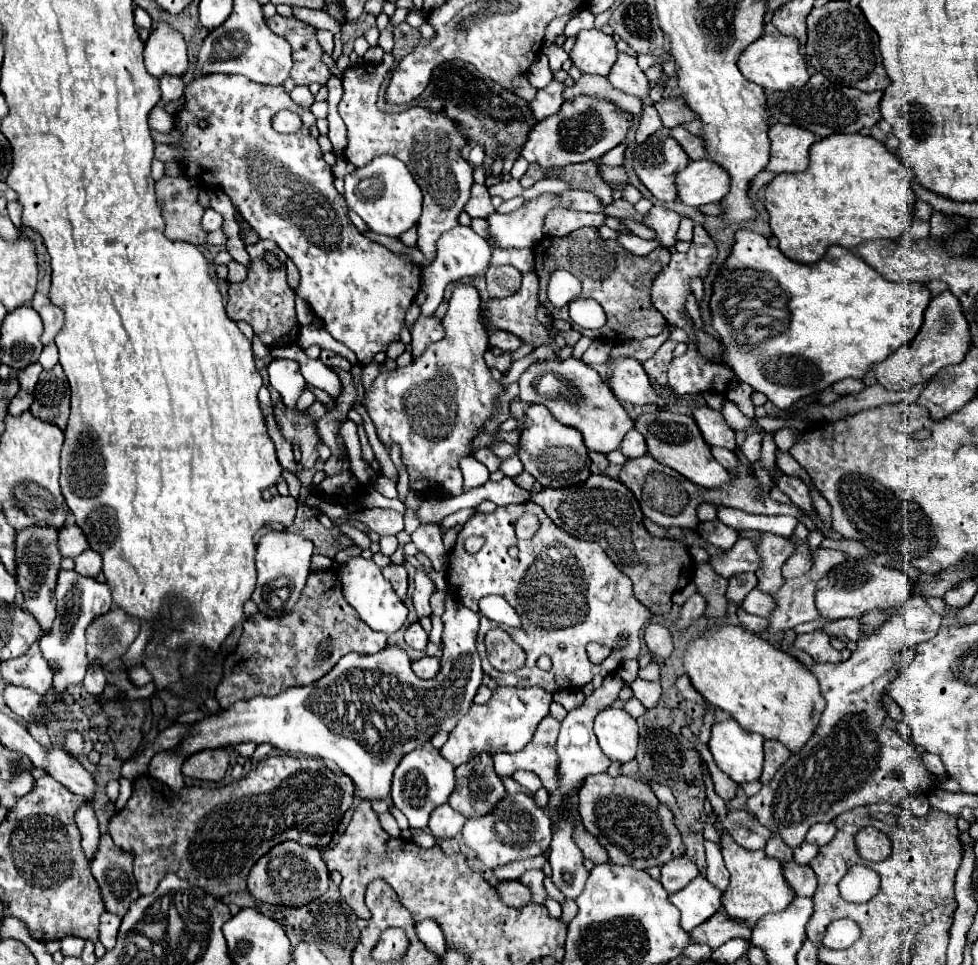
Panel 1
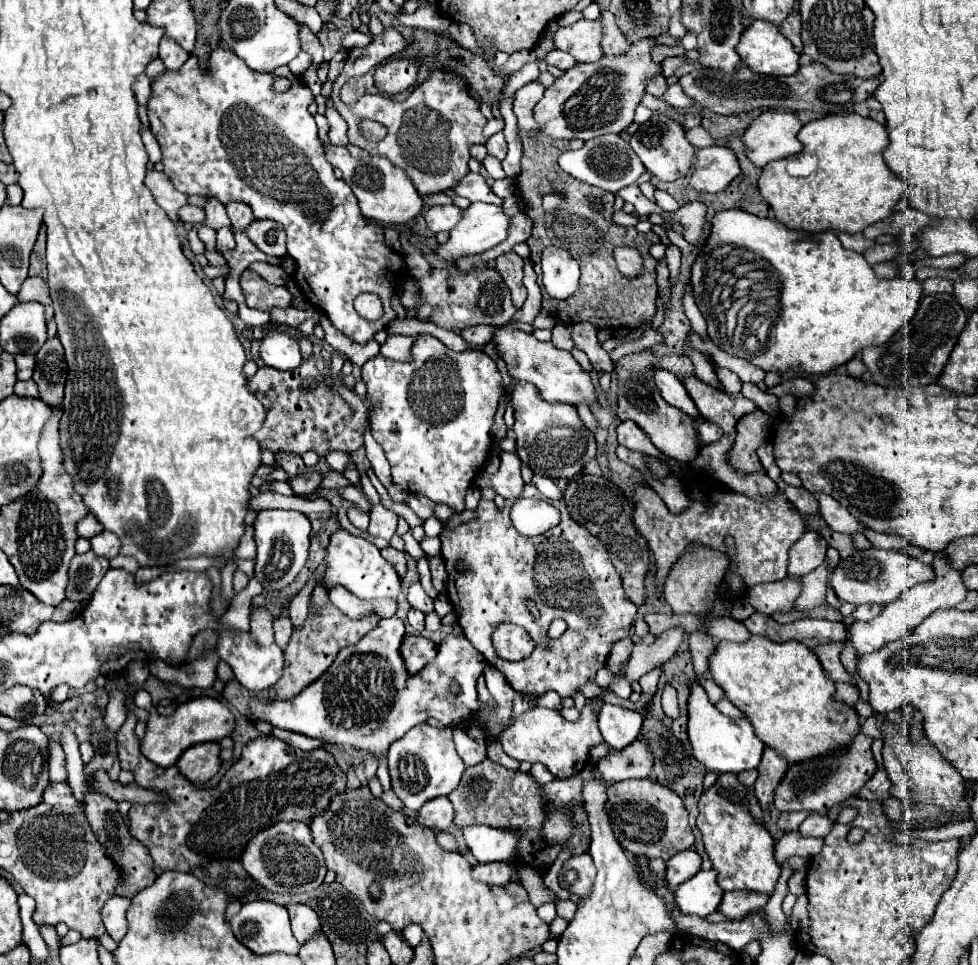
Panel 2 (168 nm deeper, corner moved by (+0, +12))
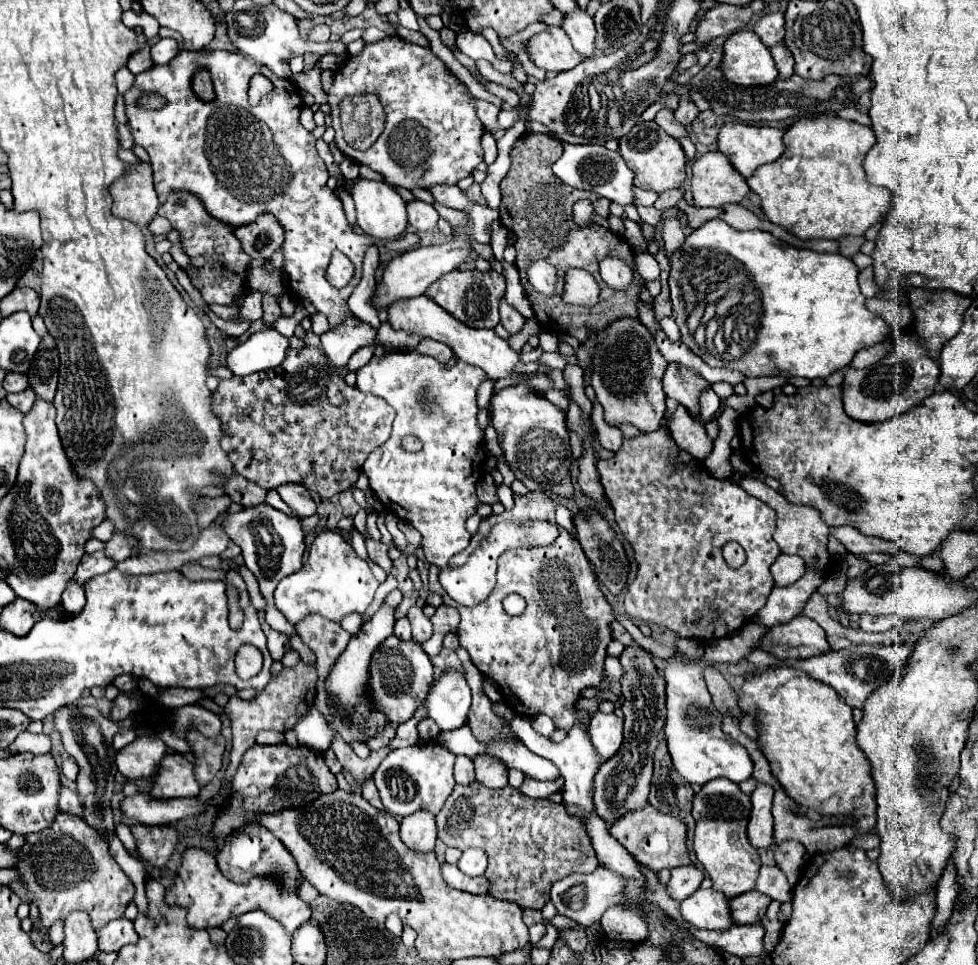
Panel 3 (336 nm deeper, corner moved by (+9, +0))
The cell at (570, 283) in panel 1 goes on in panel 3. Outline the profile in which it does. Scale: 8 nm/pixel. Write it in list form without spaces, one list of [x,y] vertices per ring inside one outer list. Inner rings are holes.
[[[536,261],[534,265],[530,265],[528,269],[528,277],[532,287],[542,293],[542,295],[554,295],[556,291],[556,269],[550,267],[550,263],[546,261]]]

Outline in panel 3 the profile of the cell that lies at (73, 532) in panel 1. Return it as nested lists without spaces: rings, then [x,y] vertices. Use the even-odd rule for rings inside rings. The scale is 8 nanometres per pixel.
[[[106,519],[102,525],[98,525],[96,529],[94,529],[94,533],[92,533],[96,539],[100,539],[100,541],[110,541],[110,537],[114,535],[114,523],[110,521],[110,519]]]

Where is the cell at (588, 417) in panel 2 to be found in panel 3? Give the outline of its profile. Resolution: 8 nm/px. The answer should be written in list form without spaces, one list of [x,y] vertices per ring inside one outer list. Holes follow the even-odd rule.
[[[550,388],[544,393],[544,396],[561,410],[567,412],[570,403],[570,397],[564,393],[564,390]]]

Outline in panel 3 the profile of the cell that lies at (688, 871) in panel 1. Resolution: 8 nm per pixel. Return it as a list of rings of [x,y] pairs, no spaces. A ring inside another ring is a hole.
[[[694,865],[676,867],[672,869],[672,879],[668,881],[668,893],[672,899],[684,901],[700,887],[702,881],[704,881],[704,873],[698,867]]]

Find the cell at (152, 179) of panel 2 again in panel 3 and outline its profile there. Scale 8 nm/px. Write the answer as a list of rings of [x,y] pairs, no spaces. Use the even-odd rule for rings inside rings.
[[[148,163],[130,165],[130,169],[110,185],[110,195],[114,199],[112,213],[136,223],[140,229],[156,217],[160,207]]]

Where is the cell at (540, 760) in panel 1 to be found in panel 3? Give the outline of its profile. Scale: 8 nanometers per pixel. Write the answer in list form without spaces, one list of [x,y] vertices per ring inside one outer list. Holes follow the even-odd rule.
[[[524,779],[524,783],[522,783],[522,795],[532,797],[532,799],[548,799],[552,793],[562,791],[562,785],[564,785],[564,779],[558,779],[554,783],[542,783],[542,781]]]

